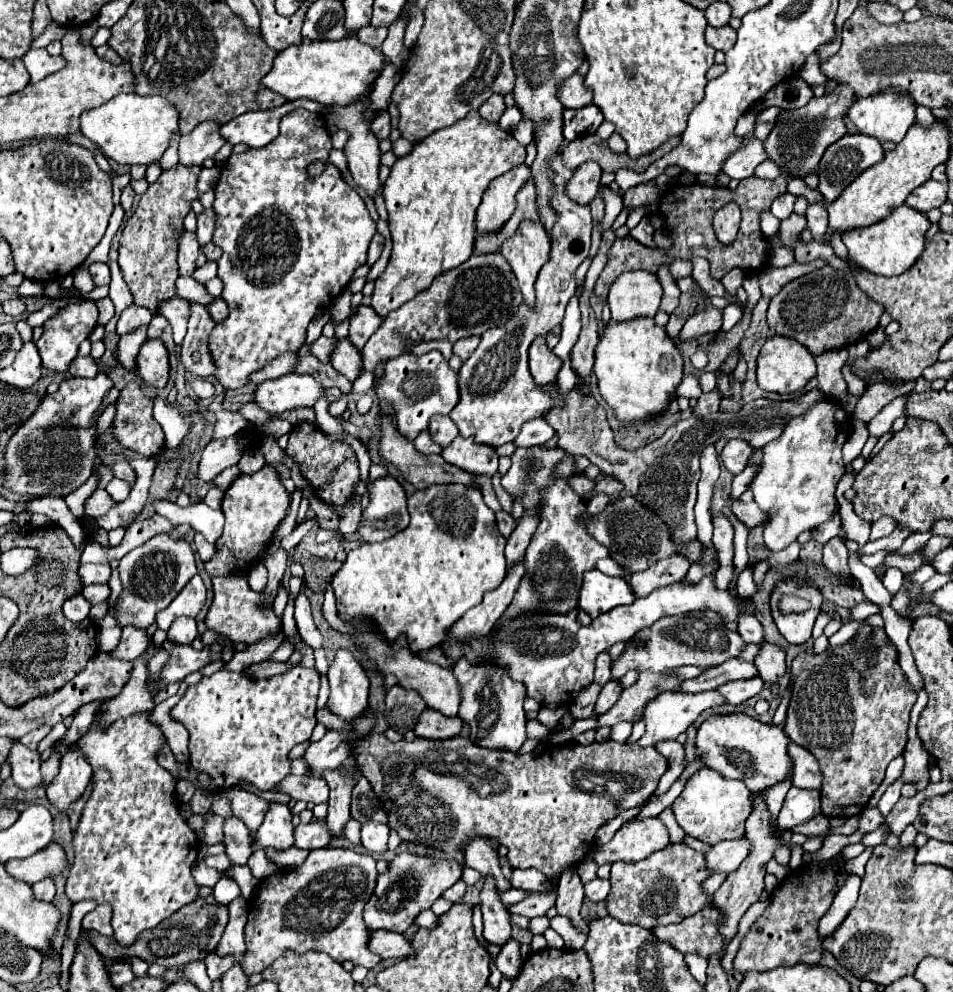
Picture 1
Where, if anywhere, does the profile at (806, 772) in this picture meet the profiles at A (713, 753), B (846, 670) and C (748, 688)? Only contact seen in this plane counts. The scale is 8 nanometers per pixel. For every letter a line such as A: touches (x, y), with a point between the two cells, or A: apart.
A: touches (791, 758)
B: touches (814, 757)
C: apart

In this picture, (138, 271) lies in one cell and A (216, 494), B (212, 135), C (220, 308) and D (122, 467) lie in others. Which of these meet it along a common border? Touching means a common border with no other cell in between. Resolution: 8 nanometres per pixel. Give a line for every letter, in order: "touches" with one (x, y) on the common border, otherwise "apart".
A: apart
B: touches (190, 165)
C: apart
D: apart

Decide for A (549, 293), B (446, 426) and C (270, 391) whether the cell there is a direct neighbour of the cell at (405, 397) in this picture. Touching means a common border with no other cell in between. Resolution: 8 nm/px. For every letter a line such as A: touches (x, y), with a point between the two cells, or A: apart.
A: touches (459, 394)
B: touches (433, 416)
C: apart

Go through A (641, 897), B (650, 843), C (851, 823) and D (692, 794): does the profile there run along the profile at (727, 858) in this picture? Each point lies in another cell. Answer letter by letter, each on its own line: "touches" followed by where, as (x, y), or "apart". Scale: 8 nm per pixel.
A: touches (707, 865)
B: apart
C: apart
D: touches (726, 839)

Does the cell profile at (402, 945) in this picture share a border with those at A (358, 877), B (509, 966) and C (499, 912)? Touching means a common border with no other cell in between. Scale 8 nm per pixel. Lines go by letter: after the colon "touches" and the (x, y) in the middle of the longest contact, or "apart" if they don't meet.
A: touches (371, 949)
B: apart
C: apart

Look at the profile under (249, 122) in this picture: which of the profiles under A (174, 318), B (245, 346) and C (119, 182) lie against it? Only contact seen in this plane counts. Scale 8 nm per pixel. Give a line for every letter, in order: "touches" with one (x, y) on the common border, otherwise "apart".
A: apart
B: touches (280, 122)
C: apart

